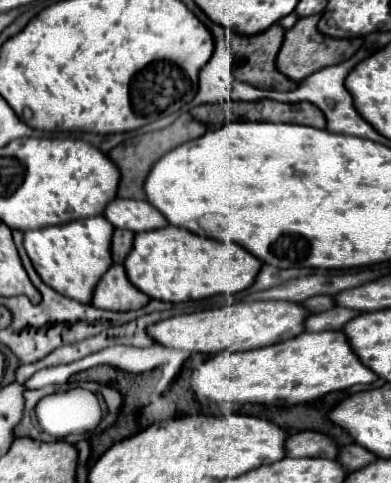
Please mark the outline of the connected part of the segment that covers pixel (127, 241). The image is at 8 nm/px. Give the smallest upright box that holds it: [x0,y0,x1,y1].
[111,229,135,263]

